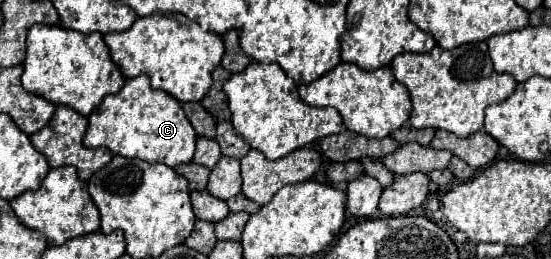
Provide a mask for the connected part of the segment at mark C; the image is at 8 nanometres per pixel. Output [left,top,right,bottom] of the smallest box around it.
[84,74,198,168]

